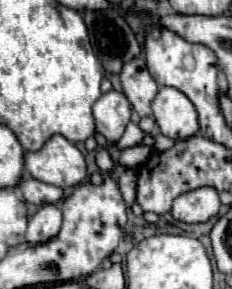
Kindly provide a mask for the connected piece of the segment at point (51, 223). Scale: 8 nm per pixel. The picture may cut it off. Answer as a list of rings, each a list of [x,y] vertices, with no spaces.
[[[54,204],[42,206],[30,220],[28,220],[28,230],[26,230],[26,240],[30,244],[46,242],[58,234],[62,226],[62,214],[60,208]]]

